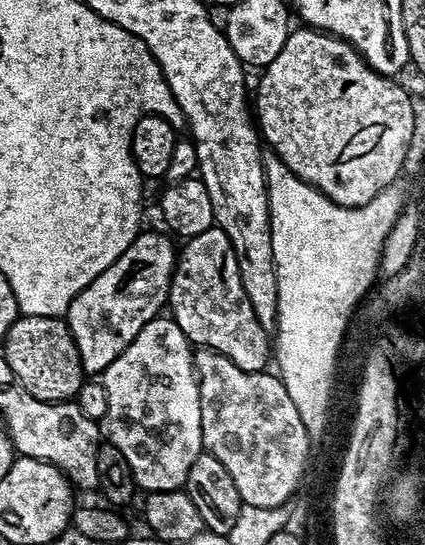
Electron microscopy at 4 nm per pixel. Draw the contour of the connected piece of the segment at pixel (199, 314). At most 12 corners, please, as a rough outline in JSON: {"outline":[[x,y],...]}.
{"outline":[[211,227],[181,246],[169,316],[245,373],[272,361],[240,263]]}

